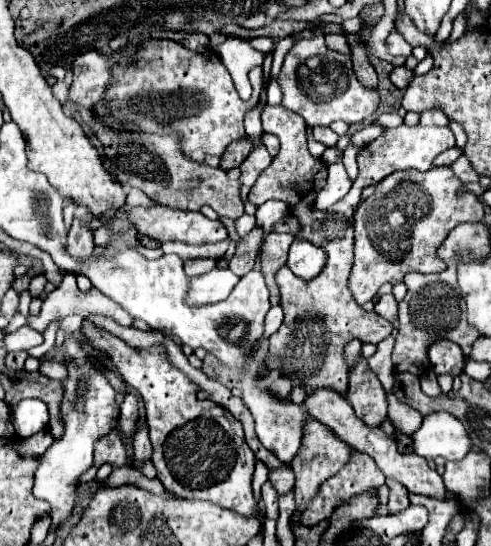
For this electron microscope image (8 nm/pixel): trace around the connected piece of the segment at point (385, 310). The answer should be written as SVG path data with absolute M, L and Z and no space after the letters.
M388 293L388 295L382 295L382 297L378 299L378 303L374 305L374 309L376 309L382 317L386 317L388 321L394 321L394 319L396 319L396 311L398 311L398 303L396 303L396 299L392 297L392 293Z

